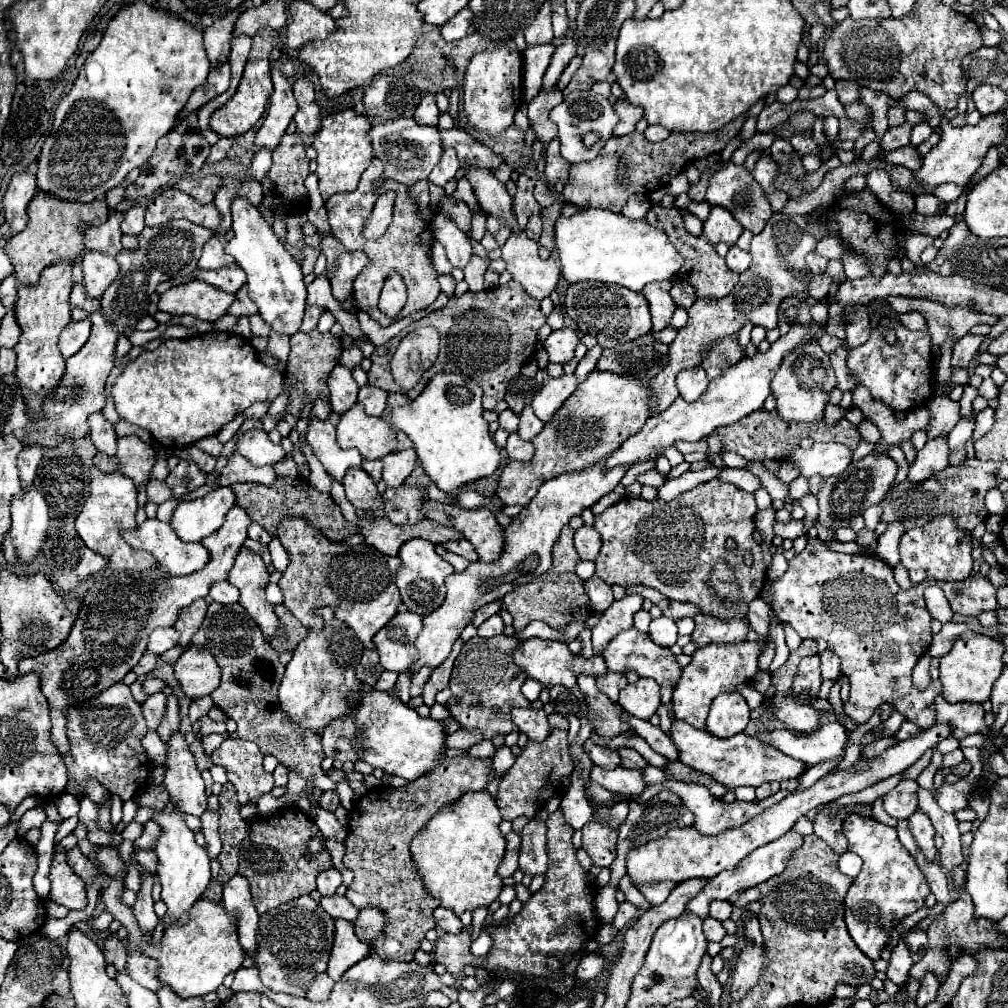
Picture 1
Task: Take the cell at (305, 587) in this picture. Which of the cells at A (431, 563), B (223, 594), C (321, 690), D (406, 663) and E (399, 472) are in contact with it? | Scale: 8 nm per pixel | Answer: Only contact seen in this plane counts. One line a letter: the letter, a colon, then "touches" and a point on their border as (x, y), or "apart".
A: touches (395, 578)
B: apart
C: touches (338, 619)
D: touches (380, 630)
E: apart

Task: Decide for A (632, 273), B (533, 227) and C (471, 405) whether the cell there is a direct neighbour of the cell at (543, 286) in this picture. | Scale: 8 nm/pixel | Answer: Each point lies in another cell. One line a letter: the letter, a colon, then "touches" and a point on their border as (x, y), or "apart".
A: touches (559, 264)
B: touches (529, 237)
C: apart

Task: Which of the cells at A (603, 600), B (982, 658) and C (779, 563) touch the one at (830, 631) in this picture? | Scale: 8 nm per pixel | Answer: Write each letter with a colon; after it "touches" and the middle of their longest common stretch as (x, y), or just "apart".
A: apart
B: touches (942, 686)
C: touches (782, 574)

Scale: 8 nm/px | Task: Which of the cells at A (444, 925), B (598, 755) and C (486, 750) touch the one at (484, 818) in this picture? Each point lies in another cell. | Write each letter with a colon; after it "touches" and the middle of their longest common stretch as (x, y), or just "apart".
A: touches (450, 909)
B: apart
C: apart

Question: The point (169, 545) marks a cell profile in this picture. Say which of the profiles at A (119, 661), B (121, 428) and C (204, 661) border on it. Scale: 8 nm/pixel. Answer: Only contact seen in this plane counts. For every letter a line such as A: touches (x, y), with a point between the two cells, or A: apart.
A: touches (197, 569)
B: apart
C: apart

